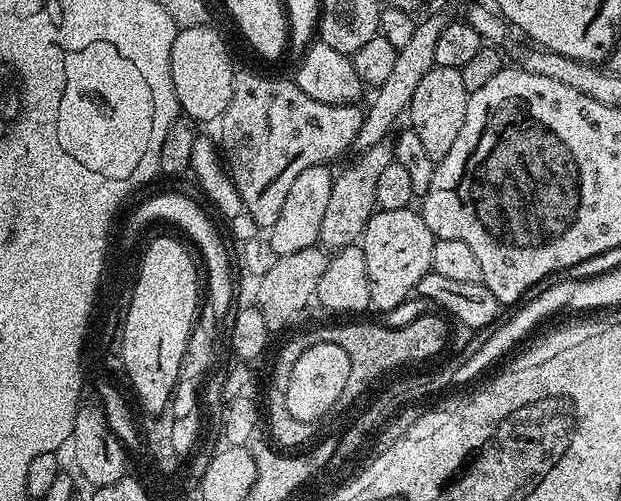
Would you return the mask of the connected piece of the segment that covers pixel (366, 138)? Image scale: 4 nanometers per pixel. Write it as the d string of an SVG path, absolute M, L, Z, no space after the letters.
M428 17L425 21L421 20L416 26L414 35L410 38L410 43L406 47L397 49L394 59L394 72L378 86L376 98L372 101L372 106L367 106L364 114L364 122L358 131L355 144L361 150L365 150L381 140L385 136L387 129L395 123L396 120L403 118L408 111L410 99L414 99L414 91L418 83L422 83L422 75L430 71L436 64L434 59L434 47L438 44L438 38L441 37L446 21L445 18Z

